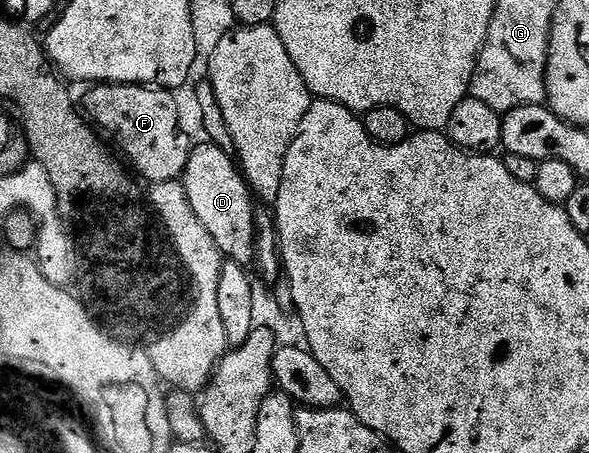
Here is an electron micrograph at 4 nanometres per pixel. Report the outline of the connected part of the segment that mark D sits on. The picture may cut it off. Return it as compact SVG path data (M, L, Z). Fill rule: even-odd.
M209 142L204 146L192 149L187 167L183 169L181 181L185 196L197 216L197 220L201 220L205 232L209 232L209 236L213 236L213 244L217 244L219 253L223 255L224 259L250 267L255 260L255 211L257 206L256 203L251 203L253 190L248 185L243 171L237 165L236 159L215 146L214 143Z

